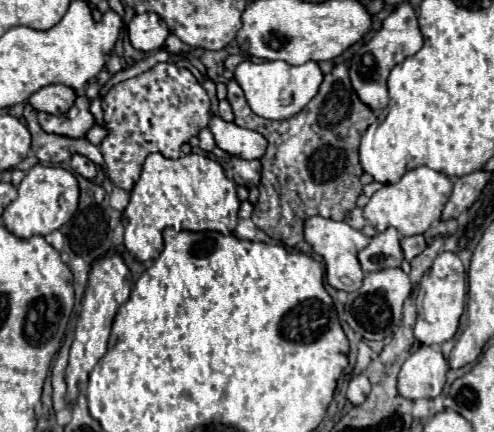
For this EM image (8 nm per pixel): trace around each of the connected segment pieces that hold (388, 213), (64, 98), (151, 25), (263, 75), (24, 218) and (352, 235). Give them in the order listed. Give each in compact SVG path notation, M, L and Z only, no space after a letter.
M419 166L409 170L397 184L385 184L381 190L377 190L367 206L363 208L365 220L377 228L377 232L383 232L385 228L393 226L399 230L403 236L413 236L413 234L423 234L429 230L433 222L441 218L445 200L449 200L449 192L453 190L451 180L427 166Z
M51 84L51 86L45 86L39 92L35 92L29 98L29 104L35 110L39 110L39 112L47 112L47 114L53 114L53 116L61 116L61 114L65 114L73 106L75 98L77 96L75 96L75 92L69 86Z
M137 14L129 22L129 40L141 52L155 52L169 36L167 24L157 14Z
M241 62L235 72L233 72L237 84L243 88L245 98L249 108L261 116L261 118L269 118L269 120L285 120L295 116L297 112L301 112L305 108L305 104L317 94L319 84L323 80L323 74L317 66L317 62L305 62L301 66L291 66L287 62L261 62L261 64L253 64L253 62Z
M35 164L27 172L17 190L19 190L17 200L13 200L3 212L3 224L9 228L9 232L13 232L19 238L31 238L35 234L47 236L49 232L69 222L73 212L77 210L79 202L77 178L69 170L63 170L61 166Z
M313 216L313 218L305 220L305 240L325 260L327 282L335 290L353 292L353 290L361 288L365 272L361 270L357 252L369 244L369 238L363 232L351 228L347 222L335 222L335 220L327 220L323 216Z

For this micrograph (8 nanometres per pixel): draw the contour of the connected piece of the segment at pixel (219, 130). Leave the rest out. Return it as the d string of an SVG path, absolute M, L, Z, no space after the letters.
M219 116L211 118L209 128L217 146L231 156L239 156L243 160L259 160L267 150L267 140L259 132L241 128L237 124L227 124Z

